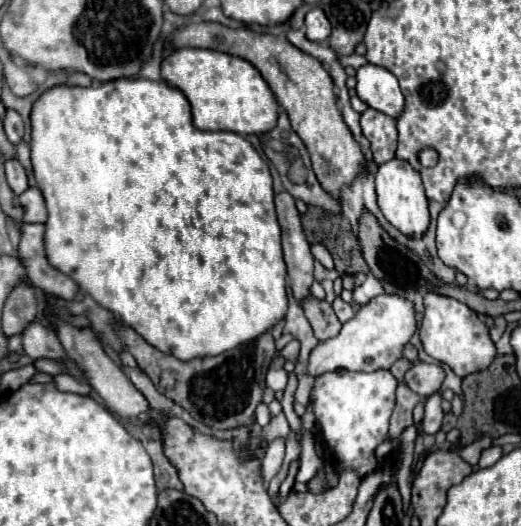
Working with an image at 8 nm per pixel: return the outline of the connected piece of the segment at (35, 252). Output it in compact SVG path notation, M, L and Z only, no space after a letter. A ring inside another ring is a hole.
M25 224L21 228L21 244L19 244L19 260L27 270L27 276L35 288L45 290L47 294L59 296L63 300L73 300L77 292L77 284L61 274L47 262L43 248L43 224Z

